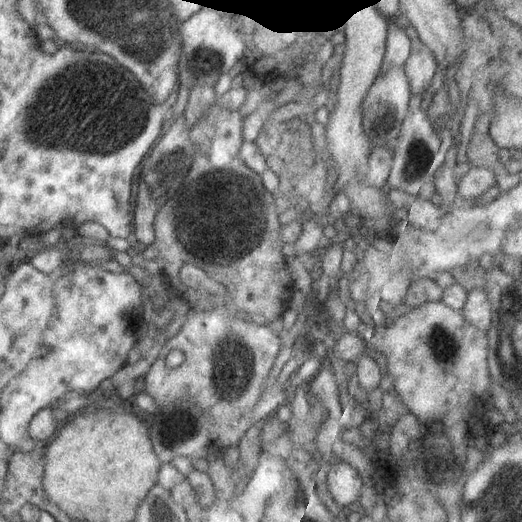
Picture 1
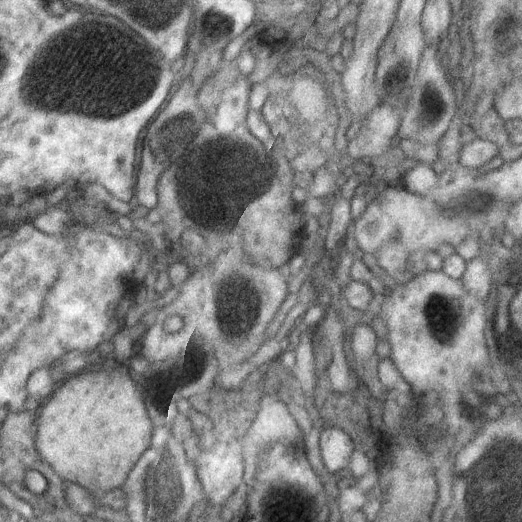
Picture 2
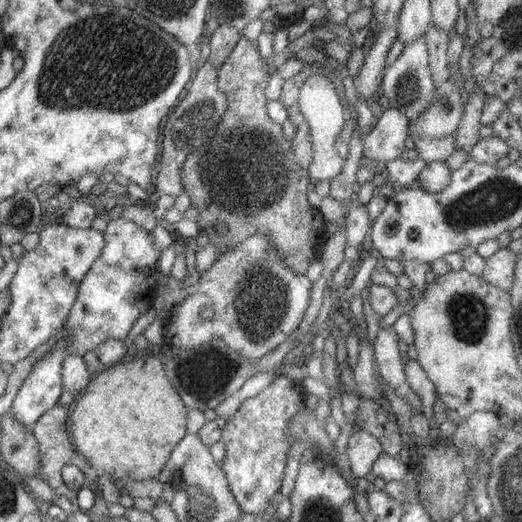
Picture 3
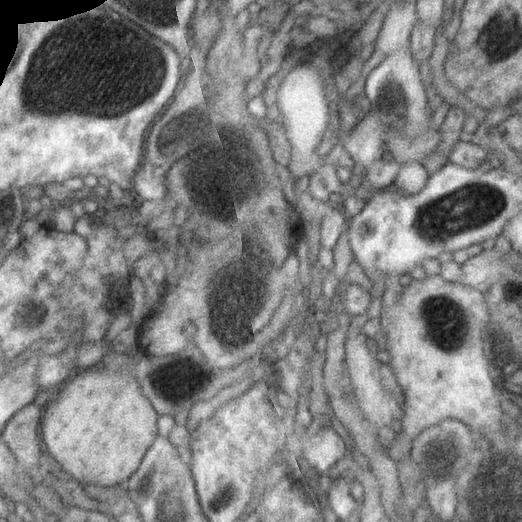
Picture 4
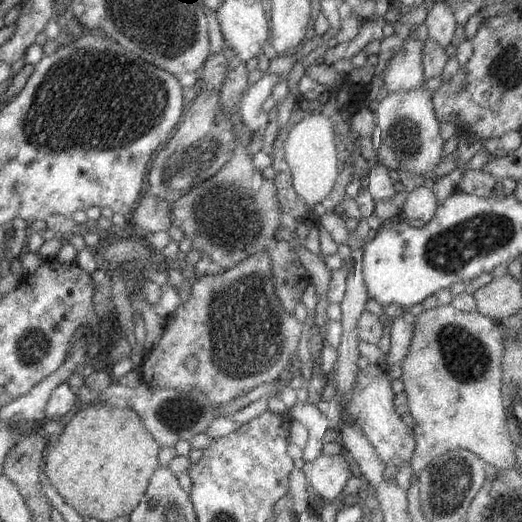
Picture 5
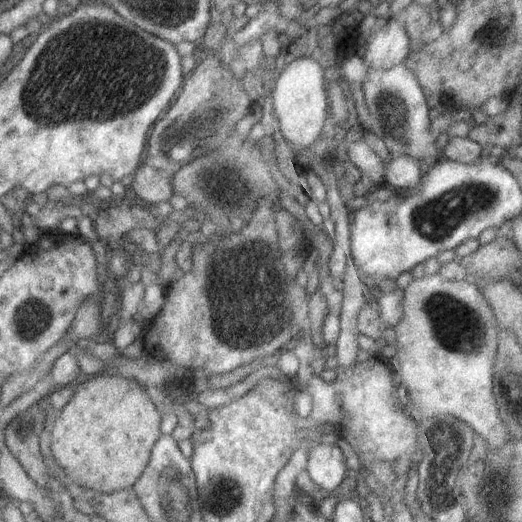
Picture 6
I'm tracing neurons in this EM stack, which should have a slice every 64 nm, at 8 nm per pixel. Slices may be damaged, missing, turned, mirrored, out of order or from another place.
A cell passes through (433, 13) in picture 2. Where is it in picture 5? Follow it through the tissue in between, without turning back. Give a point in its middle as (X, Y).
(441, 24)

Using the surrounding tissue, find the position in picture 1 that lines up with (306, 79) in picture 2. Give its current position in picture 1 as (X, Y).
(292, 133)

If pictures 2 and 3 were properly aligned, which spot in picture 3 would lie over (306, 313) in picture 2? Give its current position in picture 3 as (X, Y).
(328, 319)

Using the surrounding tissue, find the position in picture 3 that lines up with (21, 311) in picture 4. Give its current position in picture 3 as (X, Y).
(44, 310)

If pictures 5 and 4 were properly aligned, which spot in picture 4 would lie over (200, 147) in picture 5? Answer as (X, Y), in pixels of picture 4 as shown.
(196, 114)

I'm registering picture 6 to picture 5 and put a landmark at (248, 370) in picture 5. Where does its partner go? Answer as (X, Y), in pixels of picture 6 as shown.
(249, 340)

